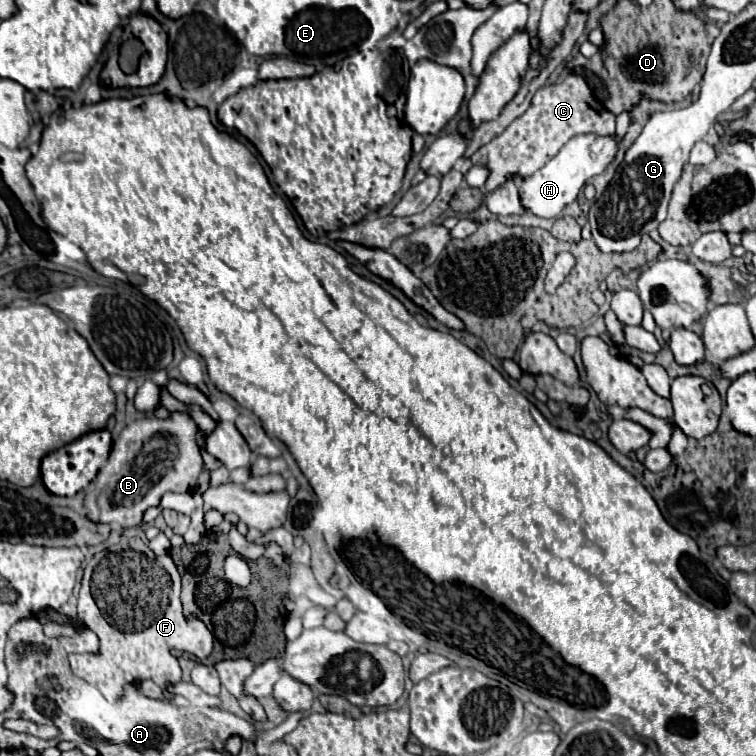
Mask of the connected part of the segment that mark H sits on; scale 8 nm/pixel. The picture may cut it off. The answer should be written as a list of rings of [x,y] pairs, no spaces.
[[[591,134],[573,136],[551,162],[547,162],[533,176],[517,182],[521,206],[539,218],[557,218],[567,204],[575,202],[585,182],[607,168],[607,164],[615,158],[615,152],[617,152],[617,142],[613,136],[611,138],[599,138]]]

